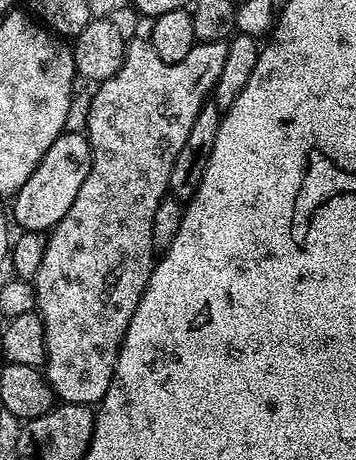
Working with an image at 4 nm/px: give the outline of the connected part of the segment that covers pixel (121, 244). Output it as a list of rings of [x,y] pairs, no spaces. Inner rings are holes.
[[[137,35],[129,41],[125,48],[125,58],[122,66],[115,75],[100,82],[92,90],[90,99],[90,114],[87,115],[84,132],[90,143],[90,171],[83,180],[83,185],[71,204],[71,209],[58,221],[48,234],[43,259],[39,263],[39,271],[33,278],[33,290],[37,296],[35,312],[41,316],[41,322],[45,328],[45,364],[43,376],[53,389],[54,398],[58,402],[67,405],[96,406],[107,395],[107,387],[111,387],[111,379],[115,375],[115,363],[119,359],[121,344],[125,338],[125,332],[129,326],[131,315],[135,315],[135,307],[139,307],[139,299],[149,282],[149,276],[153,274],[155,264],[155,250],[153,247],[153,220],[155,219],[155,207],[169,193],[169,180],[171,179],[171,167],[175,167],[175,159],[179,151],[183,151],[183,143],[187,143],[187,135],[191,135],[191,123],[195,123],[195,115],[207,104],[207,98],[212,94],[219,75],[223,72],[223,62],[227,60],[229,41],[207,41],[198,43],[187,51],[184,59],[179,63],[163,63],[159,55],[155,55],[155,47],[144,36]]]

